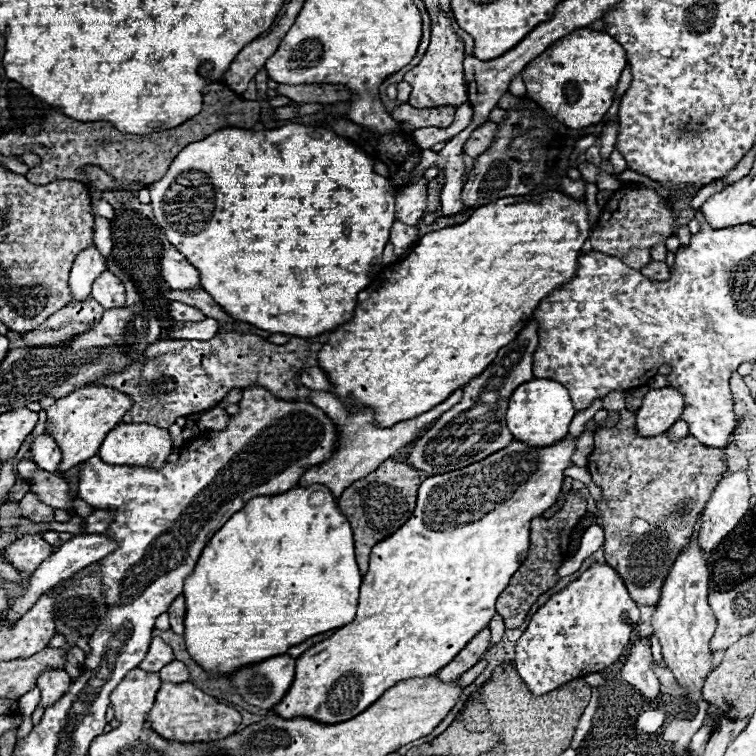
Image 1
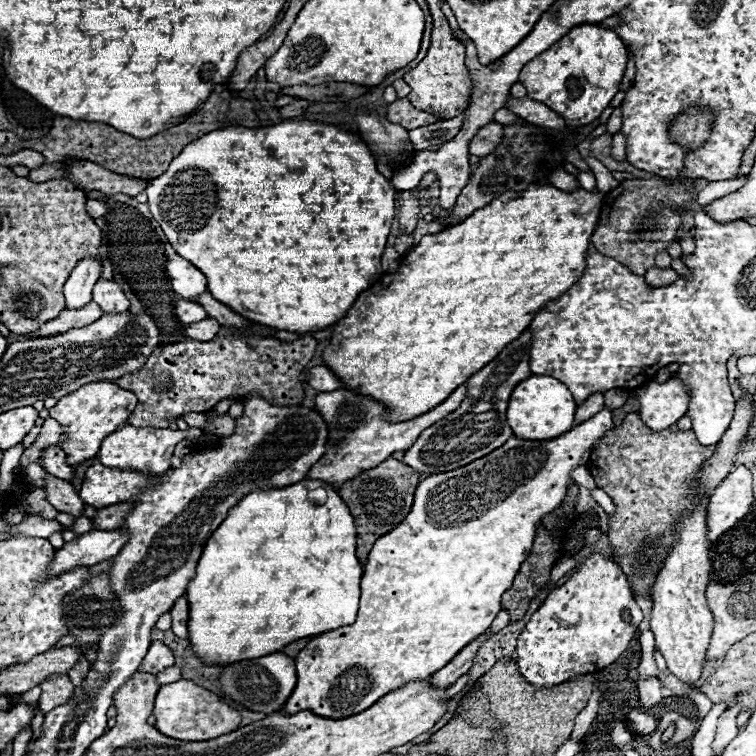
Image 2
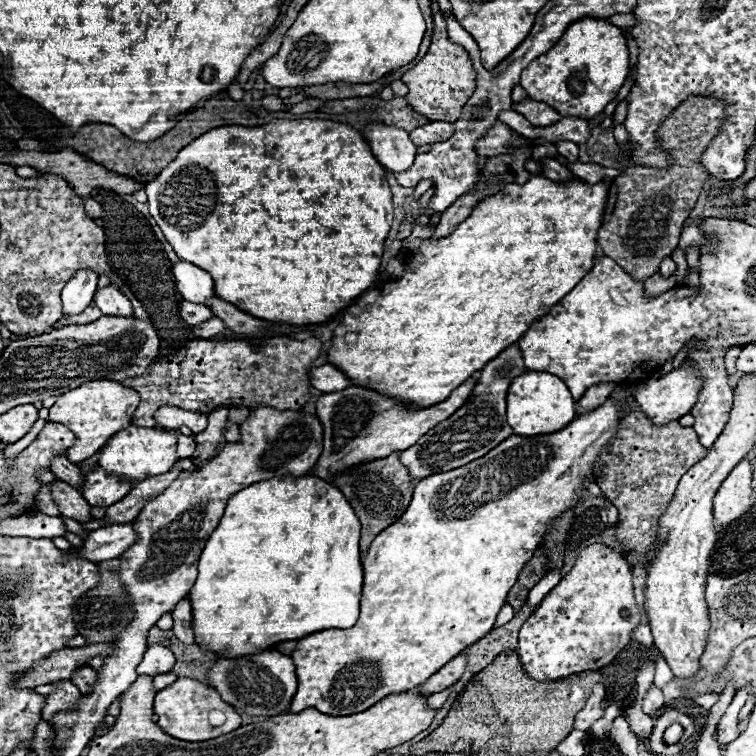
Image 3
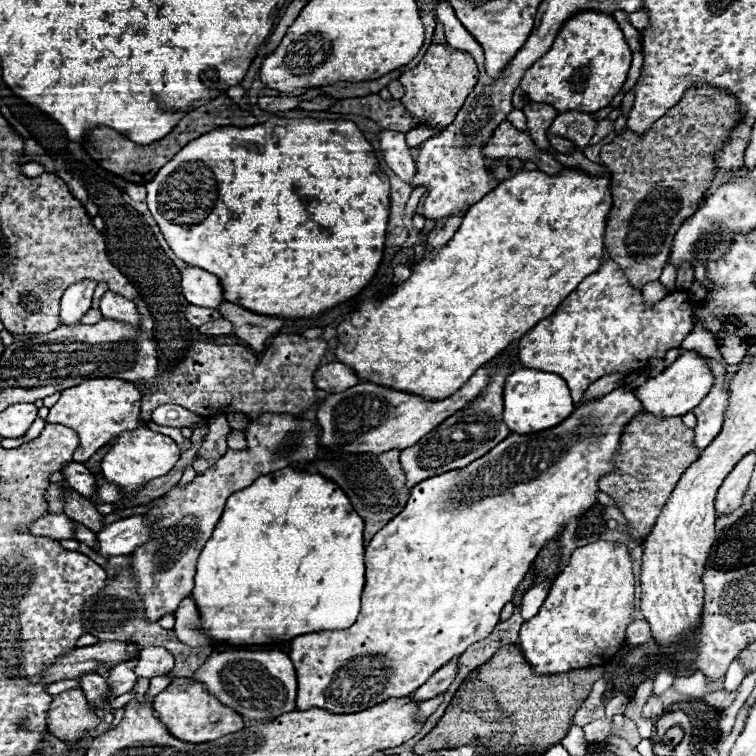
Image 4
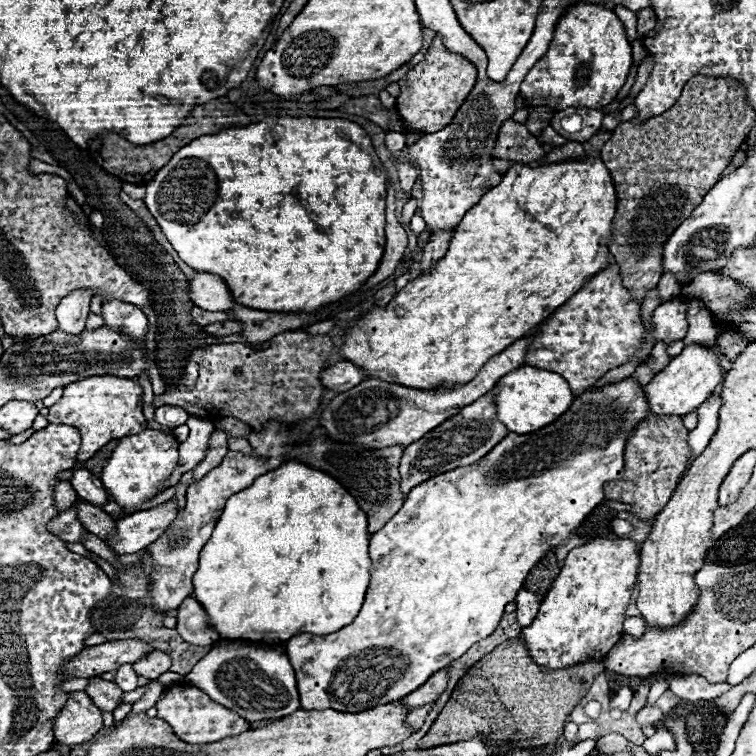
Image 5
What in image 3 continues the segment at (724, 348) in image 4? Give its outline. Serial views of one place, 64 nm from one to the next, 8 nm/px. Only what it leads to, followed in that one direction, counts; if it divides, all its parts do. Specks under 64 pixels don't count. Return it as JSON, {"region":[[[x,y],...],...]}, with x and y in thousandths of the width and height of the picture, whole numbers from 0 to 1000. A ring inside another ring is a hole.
{"region":[[[966,460],[966,463],[960,466],[960,474],[958,474],[958,476],[960,476],[960,489],[963,489],[966,497],[974,495],[974,476],[976,476],[979,466],[981,466],[981,460]]]}

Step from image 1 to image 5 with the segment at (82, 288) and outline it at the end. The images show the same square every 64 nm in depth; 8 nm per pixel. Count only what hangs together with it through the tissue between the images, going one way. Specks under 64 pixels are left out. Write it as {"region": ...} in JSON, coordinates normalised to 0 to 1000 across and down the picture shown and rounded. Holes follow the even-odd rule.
{"region":[[[98,384],[82,394],[82,399],[74,407],[79,437],[90,442],[103,442],[111,437],[114,418],[119,413],[119,394],[122,394],[119,384]]]}

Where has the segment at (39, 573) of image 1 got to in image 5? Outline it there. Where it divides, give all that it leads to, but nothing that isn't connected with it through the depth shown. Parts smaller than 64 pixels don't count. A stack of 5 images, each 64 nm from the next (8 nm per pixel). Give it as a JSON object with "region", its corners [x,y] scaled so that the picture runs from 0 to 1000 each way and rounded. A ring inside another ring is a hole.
{"region":[[[228,659],[201,675],[172,680],[161,688],[153,688],[151,709],[143,709],[138,717],[146,728],[159,733],[177,733],[204,714],[212,712],[212,706],[222,698],[222,693],[230,688],[235,672],[233,661]]]}

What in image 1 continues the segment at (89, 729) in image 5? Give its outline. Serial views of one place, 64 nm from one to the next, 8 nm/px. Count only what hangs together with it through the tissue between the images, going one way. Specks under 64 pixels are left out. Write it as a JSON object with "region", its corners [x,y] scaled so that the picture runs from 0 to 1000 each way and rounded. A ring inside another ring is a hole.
{"region":[[[66,884],[66,889],[56,889],[56,894],[50,894],[50,910],[56,913],[56,934],[66,934],[71,931],[90,910],[93,910],[93,894],[79,886],[79,884]]]}

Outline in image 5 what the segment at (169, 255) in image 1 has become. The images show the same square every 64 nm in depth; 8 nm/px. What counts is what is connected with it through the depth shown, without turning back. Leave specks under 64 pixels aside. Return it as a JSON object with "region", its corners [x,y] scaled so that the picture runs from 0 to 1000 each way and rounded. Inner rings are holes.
{"region":[[[259,360],[257,368],[249,370],[249,389],[257,405],[272,407],[278,413],[299,413],[310,405],[296,370],[283,362]]]}

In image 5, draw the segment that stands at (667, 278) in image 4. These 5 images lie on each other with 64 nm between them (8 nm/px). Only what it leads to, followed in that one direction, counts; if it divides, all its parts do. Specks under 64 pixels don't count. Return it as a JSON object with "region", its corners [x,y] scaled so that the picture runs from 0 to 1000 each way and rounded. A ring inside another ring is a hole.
{"region":[[[876,362],[873,373],[870,373],[870,386],[876,392],[876,399],[884,399],[899,389],[899,378],[886,362]]]}

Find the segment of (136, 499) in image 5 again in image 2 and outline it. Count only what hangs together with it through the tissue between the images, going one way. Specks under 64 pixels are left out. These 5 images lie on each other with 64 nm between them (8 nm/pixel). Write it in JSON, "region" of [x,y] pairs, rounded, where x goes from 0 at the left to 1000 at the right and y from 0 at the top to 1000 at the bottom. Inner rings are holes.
{"region":[[[159,563],[148,574],[143,574],[135,585],[135,593],[130,598],[130,606],[138,616],[143,619],[172,619],[183,624],[198,624],[198,627],[212,627],[225,619],[225,606],[230,598],[230,590],[243,582],[243,579],[262,579],[267,569],[251,566],[249,571],[241,569],[225,569],[225,566],[180,566],[180,563]]]}

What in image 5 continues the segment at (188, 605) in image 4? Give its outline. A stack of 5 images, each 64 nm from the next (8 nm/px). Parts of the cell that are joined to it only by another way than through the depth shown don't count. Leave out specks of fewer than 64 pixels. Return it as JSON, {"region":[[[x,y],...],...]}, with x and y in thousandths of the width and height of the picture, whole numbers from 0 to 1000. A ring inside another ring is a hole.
{"region":[[[246,791],[235,802],[233,810],[235,810],[233,833],[243,849],[249,849],[254,854],[280,854],[291,847],[291,841],[275,825],[275,815],[272,815],[270,804],[257,791]]]}

